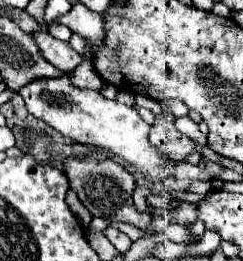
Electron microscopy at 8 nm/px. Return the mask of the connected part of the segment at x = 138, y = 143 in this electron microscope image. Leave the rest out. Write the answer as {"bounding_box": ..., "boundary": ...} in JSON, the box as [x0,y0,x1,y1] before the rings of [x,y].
{"bounding_box":[20,77,174,183],"boundary":[[[50,77],[50,79],[34,79],[24,85],[20,91],[26,101],[28,111],[36,117],[60,131],[64,137],[70,137],[78,143],[98,145],[110,157],[120,157],[128,161],[132,167],[138,167],[152,183],[166,181],[170,171],[174,171],[174,161],[164,159],[148,141],[150,125],[142,121],[136,109],[120,105],[118,101],[110,101],[100,95],[100,91],[76,89],[72,87],[68,77]]]}

